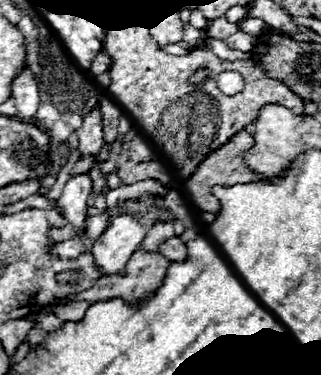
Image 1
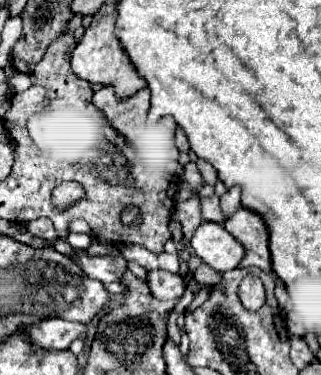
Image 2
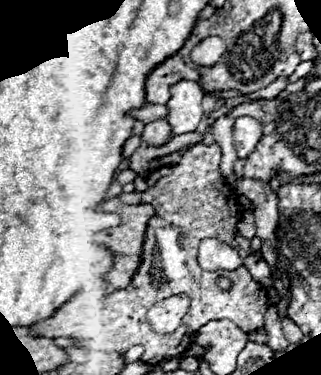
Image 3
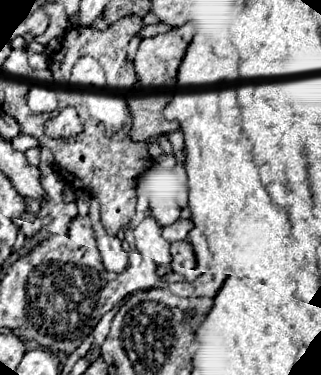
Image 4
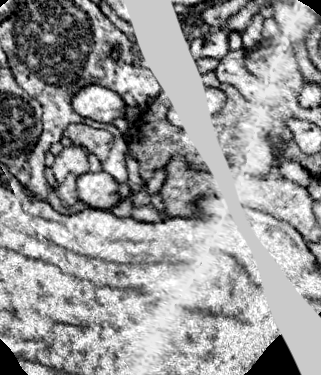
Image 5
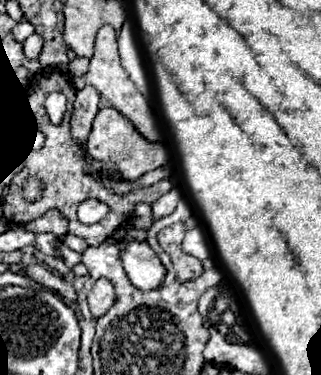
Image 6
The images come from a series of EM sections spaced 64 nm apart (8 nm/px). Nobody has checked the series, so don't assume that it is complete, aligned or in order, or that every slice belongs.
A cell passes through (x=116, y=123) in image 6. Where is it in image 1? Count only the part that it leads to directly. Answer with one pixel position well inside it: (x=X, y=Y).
(x=224, y=167)

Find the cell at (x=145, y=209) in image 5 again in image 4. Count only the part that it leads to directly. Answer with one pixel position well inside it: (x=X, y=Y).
(x=177, y=141)

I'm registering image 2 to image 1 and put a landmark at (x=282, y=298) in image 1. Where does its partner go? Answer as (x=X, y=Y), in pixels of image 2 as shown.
(x=269, y=60)

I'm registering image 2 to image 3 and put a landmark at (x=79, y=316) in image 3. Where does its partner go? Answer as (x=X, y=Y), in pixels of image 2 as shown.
(x=97, y=53)

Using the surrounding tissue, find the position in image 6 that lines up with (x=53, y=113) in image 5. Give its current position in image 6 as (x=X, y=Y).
(x=195, y=290)

